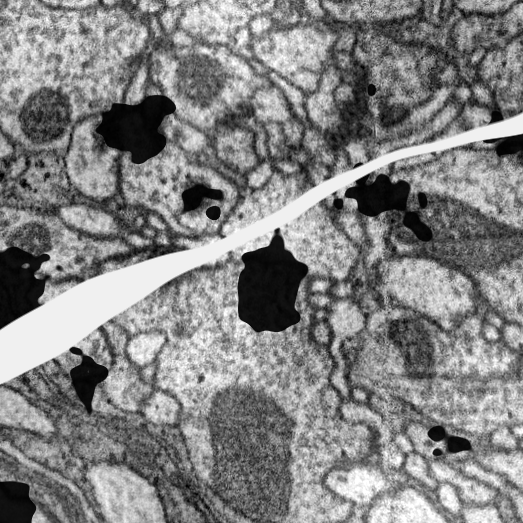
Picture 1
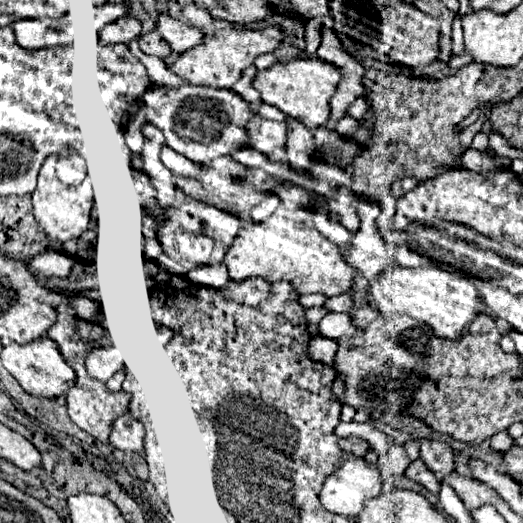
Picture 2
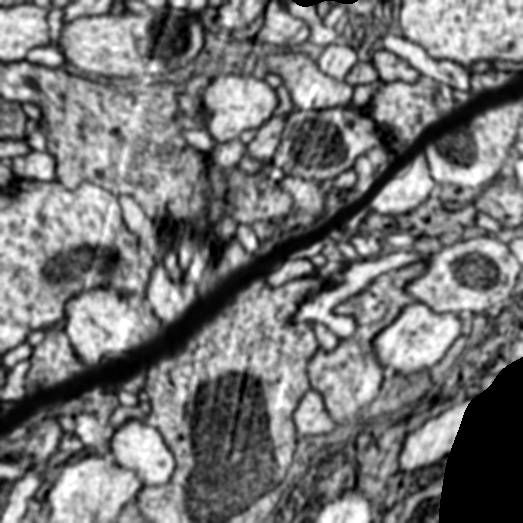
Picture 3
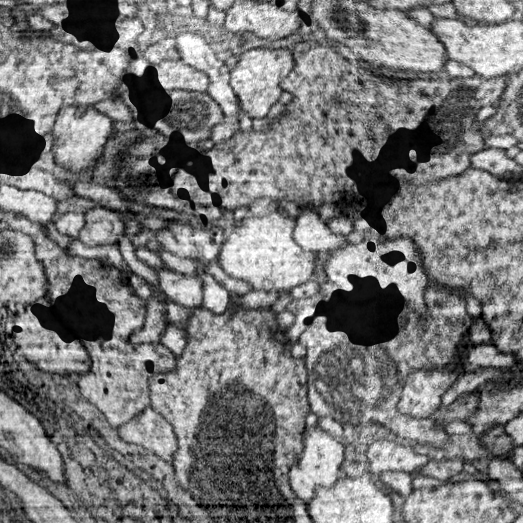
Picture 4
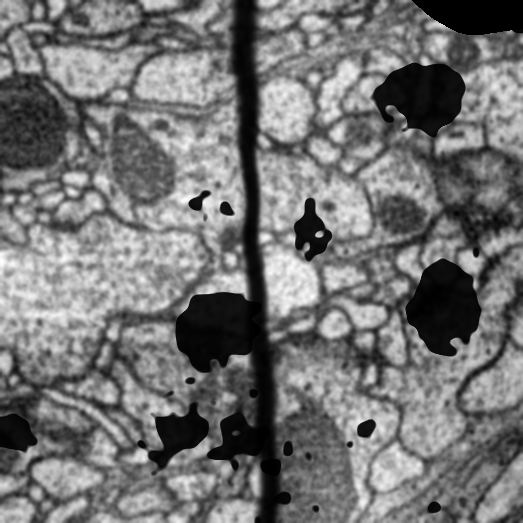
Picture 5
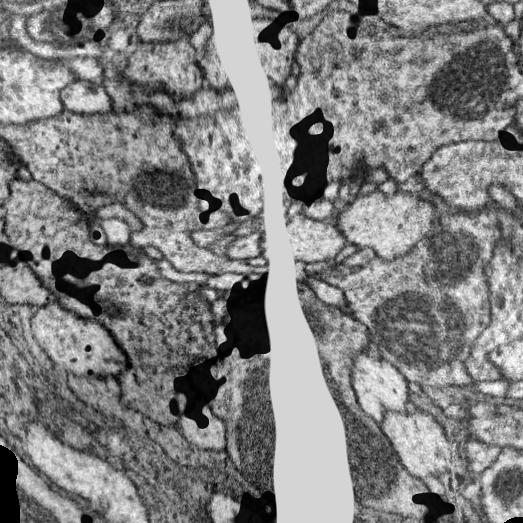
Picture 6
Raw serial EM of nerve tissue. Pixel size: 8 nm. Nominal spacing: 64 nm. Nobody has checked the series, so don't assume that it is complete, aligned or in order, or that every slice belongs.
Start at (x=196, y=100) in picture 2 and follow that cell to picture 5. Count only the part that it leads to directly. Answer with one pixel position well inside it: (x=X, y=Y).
(x=364, y=138)

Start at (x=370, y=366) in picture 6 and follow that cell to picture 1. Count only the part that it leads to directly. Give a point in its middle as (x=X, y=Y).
(x=355, y=481)

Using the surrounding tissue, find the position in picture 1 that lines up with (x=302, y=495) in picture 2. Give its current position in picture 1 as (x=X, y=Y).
(x=301, y=479)

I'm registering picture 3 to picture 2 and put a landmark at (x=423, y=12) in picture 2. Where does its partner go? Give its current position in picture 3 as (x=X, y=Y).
(x=94, y=13)

